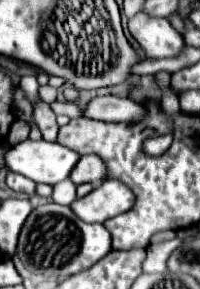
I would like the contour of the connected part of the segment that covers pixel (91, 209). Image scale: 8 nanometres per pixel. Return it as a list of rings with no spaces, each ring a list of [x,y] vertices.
[[[106,180],[84,198],[76,198],[70,208],[84,222],[106,222],[112,216],[124,214],[134,206],[136,198],[128,186],[120,180]]]

